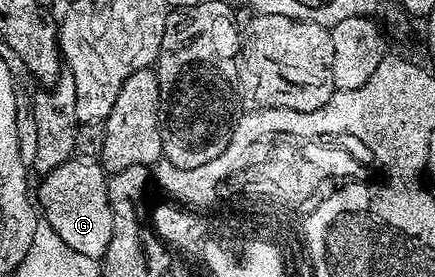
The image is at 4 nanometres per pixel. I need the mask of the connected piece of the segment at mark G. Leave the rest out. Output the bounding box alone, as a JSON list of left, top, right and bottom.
[35,156,111,260]

